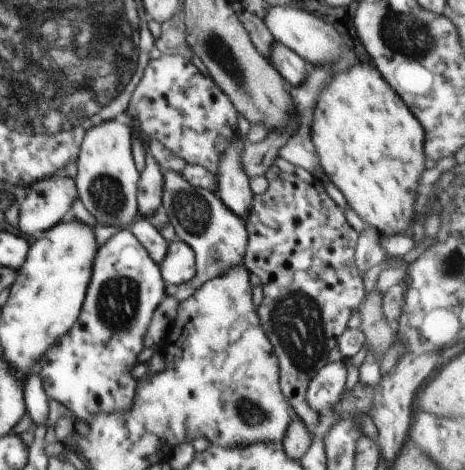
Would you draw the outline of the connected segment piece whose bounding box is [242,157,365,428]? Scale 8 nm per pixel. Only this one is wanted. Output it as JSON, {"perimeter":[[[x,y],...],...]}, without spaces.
{"perimeter":[[[278,157],[264,176],[268,180],[268,189],[262,194],[253,195],[252,210],[245,221],[249,235],[242,265],[261,280],[263,300],[257,313],[264,334],[279,360],[282,394],[304,426],[312,428],[319,422],[319,414],[306,400],[308,384],[329,363],[330,351],[337,346],[338,337],[346,332],[348,320],[358,313],[365,297],[364,283],[355,263],[358,232],[326,193],[322,182],[308,170]]]}

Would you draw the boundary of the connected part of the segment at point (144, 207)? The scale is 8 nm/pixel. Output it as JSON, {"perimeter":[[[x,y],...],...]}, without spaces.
{"perimeter":[[[146,153],[145,168],[140,173],[137,190],[139,217],[149,218],[162,208],[162,192],[164,192],[162,168],[152,154]]]}

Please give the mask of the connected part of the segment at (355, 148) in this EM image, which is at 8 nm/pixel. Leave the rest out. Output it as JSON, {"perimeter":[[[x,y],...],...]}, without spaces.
{"perimeter":[[[358,61],[356,66],[330,77],[332,82],[322,90],[310,124],[311,140],[316,148],[319,164],[330,182],[342,192],[348,206],[378,234],[395,236],[414,224],[415,204],[419,180],[426,170],[424,160],[424,129],[410,112],[406,103],[388,86],[373,64]]]}

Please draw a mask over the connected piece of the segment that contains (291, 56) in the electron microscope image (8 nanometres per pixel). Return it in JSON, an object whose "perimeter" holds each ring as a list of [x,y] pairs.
{"perimeter":[[[278,41],[272,44],[272,52],[267,60],[292,87],[300,86],[300,82],[306,80],[306,74],[314,68],[313,64],[300,58],[296,52]]]}

